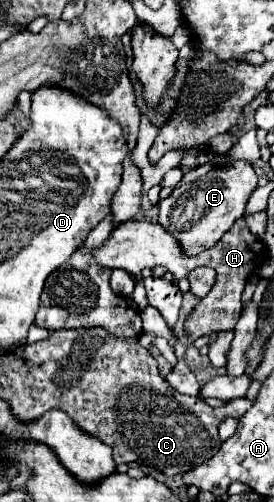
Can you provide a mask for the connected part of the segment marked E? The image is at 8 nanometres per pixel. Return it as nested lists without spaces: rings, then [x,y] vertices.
[[[233,161],[225,167],[217,167],[191,183],[179,185],[167,199],[159,201],[159,223],[181,243],[187,255],[199,255],[213,247],[231,225],[243,217],[245,205],[257,189],[257,181],[249,161]]]

